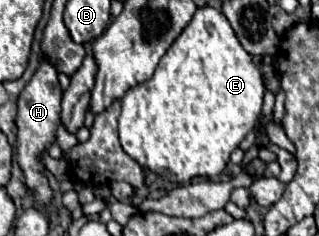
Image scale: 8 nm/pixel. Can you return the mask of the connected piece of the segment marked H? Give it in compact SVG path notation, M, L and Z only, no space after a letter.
M48 59L40 61L40 69L34 73L30 83L24 87L18 99L18 117L16 117L16 127L18 127L18 159L20 167L26 175L26 185L28 189L34 191L36 199L40 205L50 203L52 191L48 187L46 177L42 175L44 165L42 165L42 151L50 147L50 143L56 139L56 127L60 123L60 99L62 99L62 89L58 83L58 71Z

